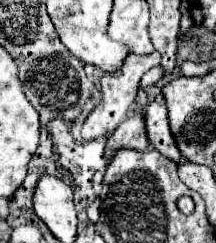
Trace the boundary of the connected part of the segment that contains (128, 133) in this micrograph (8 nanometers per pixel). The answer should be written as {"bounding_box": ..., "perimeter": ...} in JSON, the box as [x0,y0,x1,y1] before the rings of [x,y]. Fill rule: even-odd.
{"bounding_box":[105,113,149,164],"perimeter":[[[135,113],[125,123],[121,123],[121,127],[117,127],[117,131],[107,141],[107,147],[105,147],[107,164],[113,159],[115,149],[137,147],[137,151],[145,151],[147,145],[149,141],[145,139],[145,127],[141,127],[141,119],[137,119],[137,113]]]}

